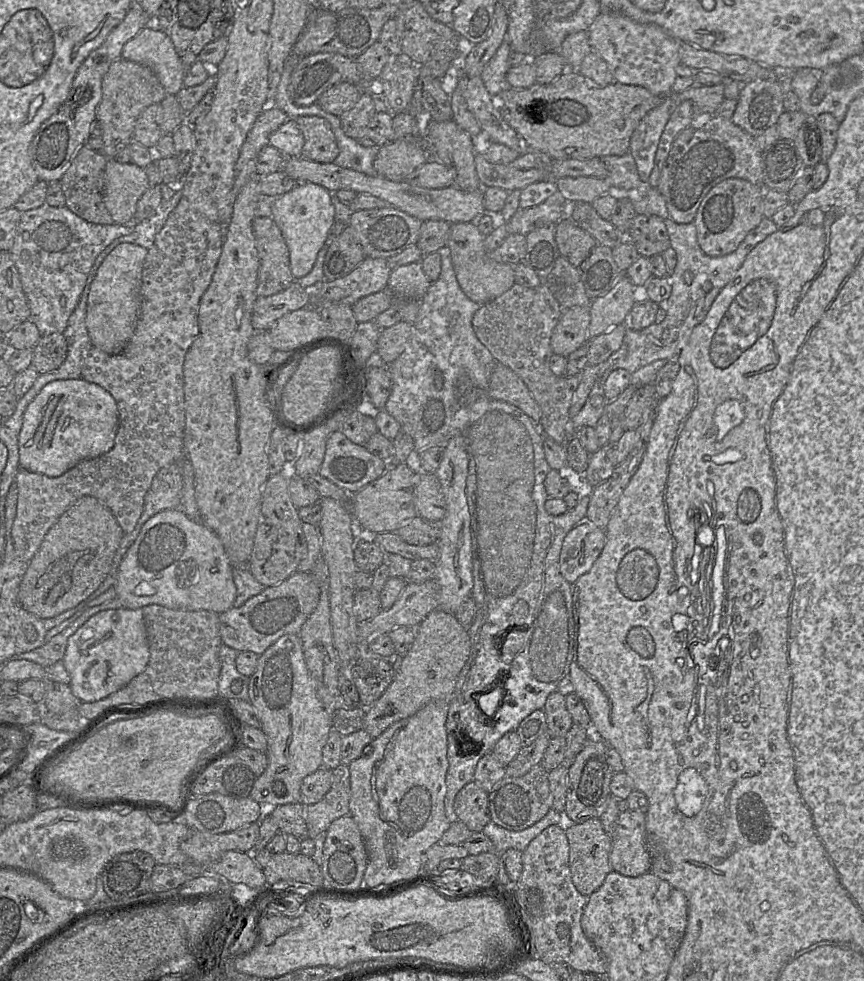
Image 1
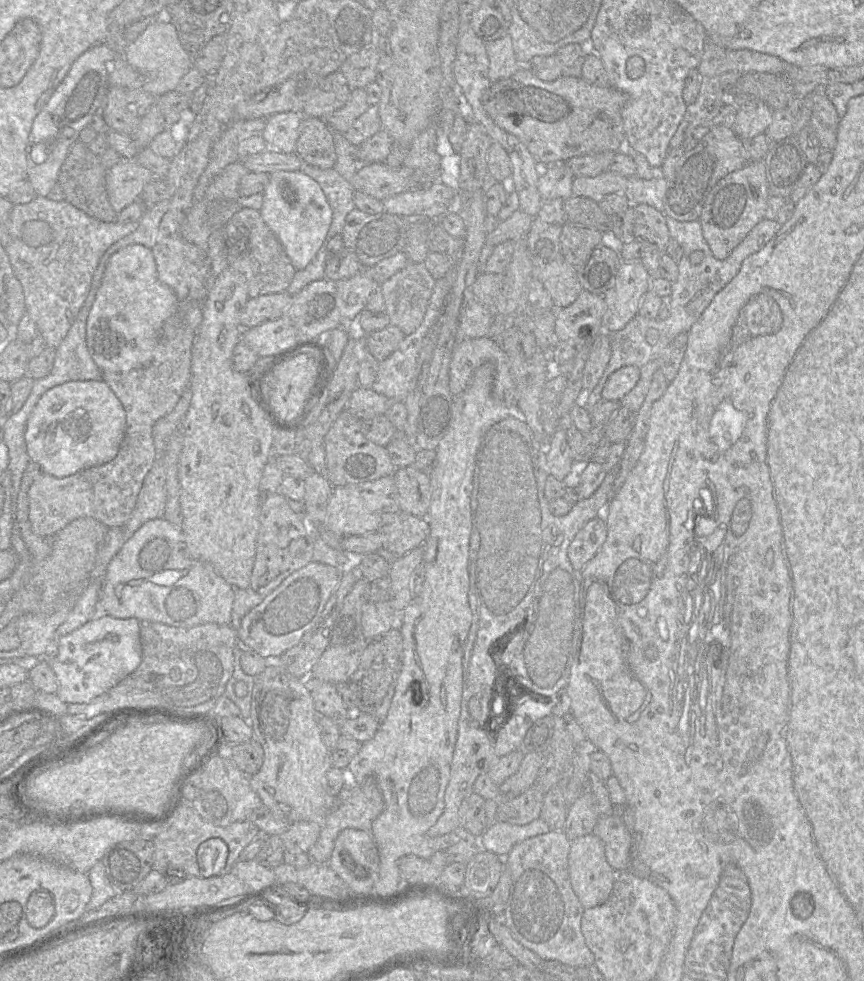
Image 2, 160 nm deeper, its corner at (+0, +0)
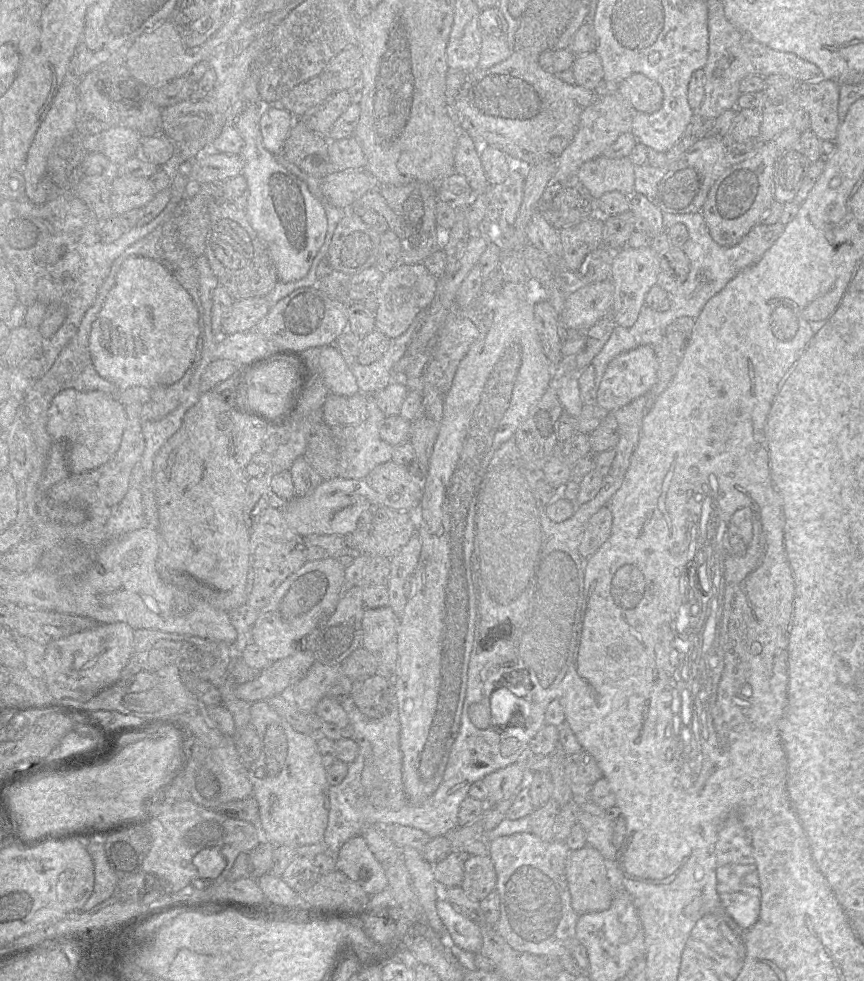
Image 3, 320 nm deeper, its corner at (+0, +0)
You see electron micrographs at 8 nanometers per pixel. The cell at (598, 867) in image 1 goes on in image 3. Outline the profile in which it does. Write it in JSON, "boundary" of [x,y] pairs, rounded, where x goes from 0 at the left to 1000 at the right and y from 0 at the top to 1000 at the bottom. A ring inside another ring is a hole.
{"boundary":[[[683,861],[660,867],[655,891],[661,922],[669,933],[705,927],[712,908],[703,894],[701,876]]]}

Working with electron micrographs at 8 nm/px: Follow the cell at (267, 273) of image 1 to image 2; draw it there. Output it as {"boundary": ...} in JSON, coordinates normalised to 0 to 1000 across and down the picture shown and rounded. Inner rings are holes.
{"boundary":[[[278,212],[257,232],[262,251],[264,271],[281,279],[287,288],[288,304],[331,297],[343,274],[333,262],[328,250],[303,223],[299,214]]]}

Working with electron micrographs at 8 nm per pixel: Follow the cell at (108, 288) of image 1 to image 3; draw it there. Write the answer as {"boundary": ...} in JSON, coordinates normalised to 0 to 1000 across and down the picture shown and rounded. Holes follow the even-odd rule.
{"boundary":[[[152,261],[142,267],[137,275],[133,282],[133,288],[127,295],[112,324],[106,329],[103,350],[111,378],[119,385],[131,389],[138,398],[144,398],[152,393],[168,393],[176,396],[194,393],[211,385],[225,367],[230,340],[231,320],[229,313],[220,299],[208,290],[200,278],[184,265],[167,261]]]}

